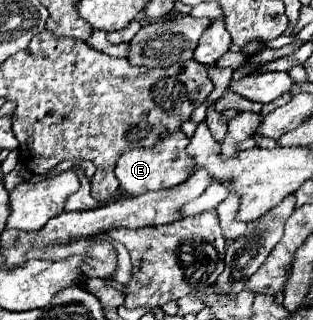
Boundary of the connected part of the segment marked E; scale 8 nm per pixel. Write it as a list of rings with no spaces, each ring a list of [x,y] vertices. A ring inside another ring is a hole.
[[[177,129],[165,135],[157,145],[149,149],[129,149],[121,153],[121,157],[117,159],[117,167],[115,167],[115,175],[121,183],[121,191],[133,197],[133,195],[141,195],[147,191],[169,189],[169,187],[183,183],[189,177],[189,169],[193,167],[193,159],[185,151],[187,145],[189,145],[189,137],[181,129]]]

